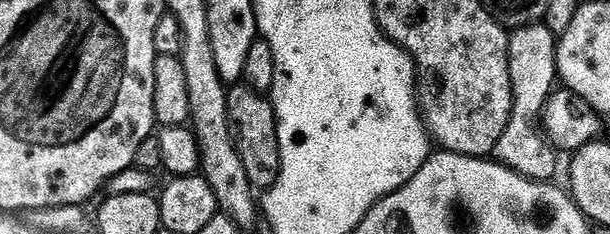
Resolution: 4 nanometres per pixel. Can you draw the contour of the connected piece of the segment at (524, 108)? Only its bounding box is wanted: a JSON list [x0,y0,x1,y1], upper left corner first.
[493,23,559,182]

